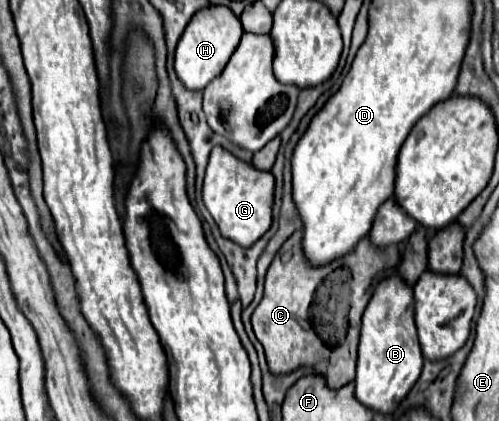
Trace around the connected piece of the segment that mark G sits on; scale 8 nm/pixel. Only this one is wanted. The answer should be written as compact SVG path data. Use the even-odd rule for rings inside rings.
M217 147L209 155L209 165L203 181L203 203L213 215L215 223L221 229L221 235L249 247L253 245L269 227L273 219L273 195L275 195L275 177L273 173L261 173L253 169L251 163L245 163L231 155L227 149Z

